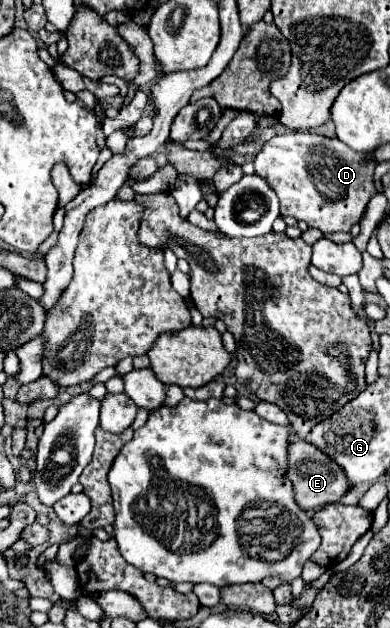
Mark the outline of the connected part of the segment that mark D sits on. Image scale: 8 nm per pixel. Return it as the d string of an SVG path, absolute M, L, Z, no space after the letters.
M294 132L274 136L258 152L254 166L260 176L266 176L276 188L280 200L280 214L294 216L322 234L348 232L360 222L368 200L374 196L372 162L364 162L366 154L354 152L338 138L324 138L310 132Z

